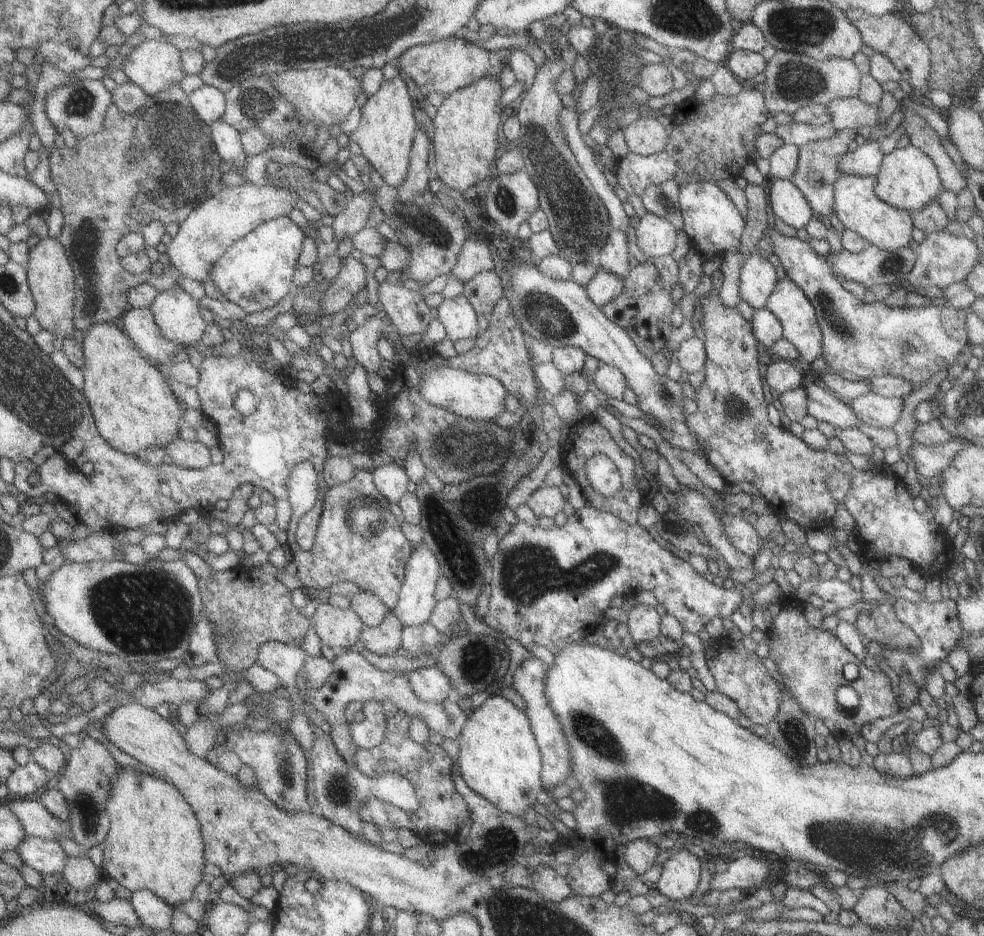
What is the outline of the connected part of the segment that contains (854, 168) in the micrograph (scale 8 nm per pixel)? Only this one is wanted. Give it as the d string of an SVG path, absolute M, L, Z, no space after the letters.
M878 141L868 142L858 146L853 152L846 152L836 163L838 176L846 175L873 176L880 170L884 154L880 151Z

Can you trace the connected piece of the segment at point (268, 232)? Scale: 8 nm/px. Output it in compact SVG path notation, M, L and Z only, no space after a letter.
M288 215L261 224L225 252L215 264L211 278L228 300L250 313L264 312L282 299L288 301L296 290L292 282L308 238L304 230Z

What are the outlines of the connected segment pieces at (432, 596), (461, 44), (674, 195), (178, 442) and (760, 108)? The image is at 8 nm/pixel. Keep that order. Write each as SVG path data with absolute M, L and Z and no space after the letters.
M426 542L422 543L415 549L408 565L400 602L392 610L406 627L421 625L431 620L439 603L436 593L443 576L442 564L436 552Z
M453 36L427 45L415 46L405 52L396 63L400 70L415 80L426 97L432 92L449 96L488 75L500 80L503 68L510 68L507 60L510 59L511 52L510 49L489 51L473 42Z
M673 179L650 185L641 194L648 213L665 218L679 232L683 227L683 214L679 203L679 186Z
M178 437L166 446L174 464L189 469L205 469L212 464L212 450L207 444L198 440L189 442Z
M751 85L735 95L715 93L704 102L693 96L675 105L671 116L672 132L665 151L676 160L680 169L688 174L698 174L703 180L736 179L744 166L752 162L755 138L770 116L763 92Z

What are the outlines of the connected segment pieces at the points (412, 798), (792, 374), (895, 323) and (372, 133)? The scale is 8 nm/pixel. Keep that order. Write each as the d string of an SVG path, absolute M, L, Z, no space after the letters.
M316 732L317 738L314 748L310 752L313 760L312 775L314 775L313 789L319 804L323 808L324 816L333 820L336 824L347 828L356 836L367 839L364 836L364 820L361 817L361 808L370 799L380 798L403 809L406 813L417 811L421 805L414 783L400 773L389 772L382 776L371 777L363 773L355 763L348 762L343 754L340 754L336 743L328 738L318 738L323 735Z
M780 360L779 362L771 363L766 368L766 384L783 393L798 387L804 386L807 383L809 376L804 374L799 368L794 367L794 363L789 360Z
M772 224L768 226L765 236L770 237L773 254L778 256L787 277L804 291L815 308L822 333L821 355L830 365L832 372L850 372L867 382L874 377L892 375L911 382L914 390L917 390L925 385L934 373L939 370L947 371L956 364L956 356L968 346L966 313L962 309L948 307L941 302L925 307L890 307L883 301L865 302L842 287L833 275L827 260L815 253L809 242L798 237L782 235Z
M402 75L385 80L380 92L362 101L363 118L360 126L351 134L351 140L359 144L363 154L384 178L384 182L400 187L406 182L411 167L411 154L419 131L416 106L410 96L408 84Z

